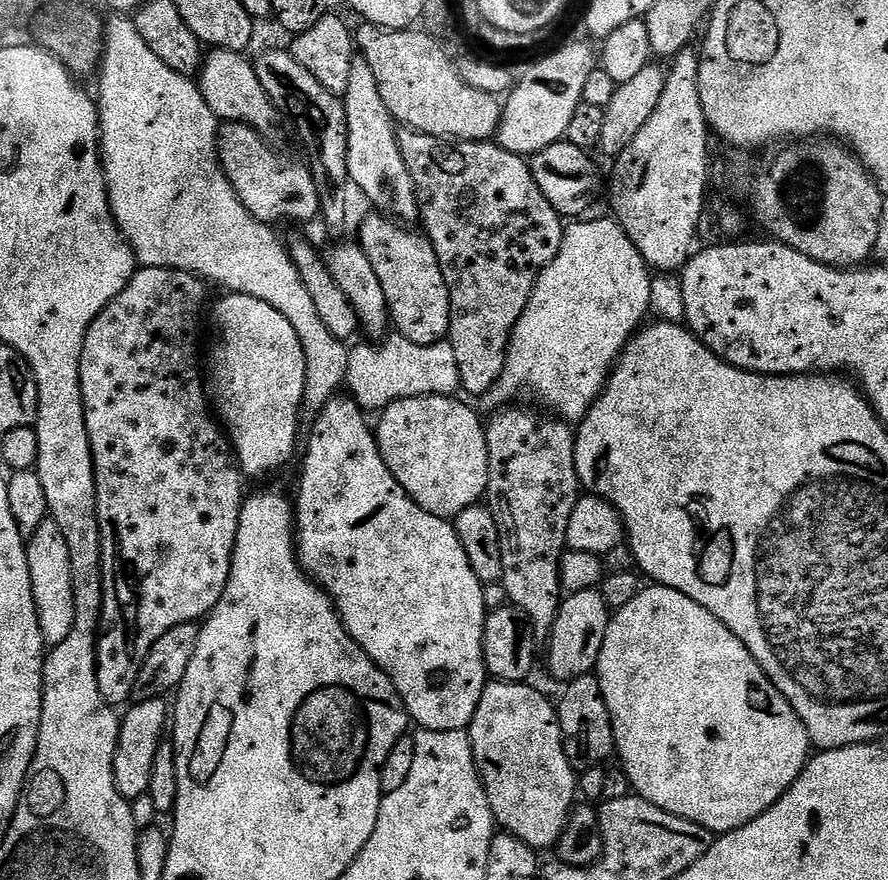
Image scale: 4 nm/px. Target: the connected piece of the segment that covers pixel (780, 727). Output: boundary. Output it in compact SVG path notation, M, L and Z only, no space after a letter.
M663 586L641 587L634 602L629 602L627 606L615 609L611 613L594 675L600 681L602 698L612 719L612 737L616 743L614 752L617 757L620 755L620 764L624 767L629 782L632 783L631 791L678 818L702 826L708 832L713 834L733 832L735 828L741 828L751 820L756 820L770 806L780 801L781 796L788 791L790 785L799 778L802 770L808 765L810 759L808 725L800 721L800 715L793 710L786 697L772 685L768 675L761 670L760 664L750 654L750 650L746 650L740 639L722 621L714 618L710 610L698 606L698 602L686 598L686 594L678 590Z

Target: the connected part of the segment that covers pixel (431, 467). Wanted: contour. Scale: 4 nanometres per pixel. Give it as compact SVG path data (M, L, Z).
M438 396L438 402L432 402L432 406L436 406L438 412L432 412L432 434L424 436L424 442L430 444L430 450L424 448L424 468L412 468L412 472L398 472L394 474L394 478L400 483L402 490L406 490L409 498L418 506L422 506L422 510L435 516L454 518L462 510L479 505L488 491L488 443L484 437L486 424L483 419L480 421L475 410L467 408L460 398L442 402L442 396Z

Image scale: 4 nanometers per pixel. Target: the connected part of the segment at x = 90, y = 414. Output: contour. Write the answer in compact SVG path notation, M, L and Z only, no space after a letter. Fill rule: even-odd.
M141 267L133 274L132 280L98 314L86 334L80 363L80 389L84 403L86 430L92 447L92 465L96 475L96 513L100 523L102 538L102 558L104 559L104 615L102 631L96 646L96 673L98 686L106 703L120 706L127 696L136 691L136 679L158 638L174 626L200 622L211 613L228 585L232 569L232 555L236 549L236 535L240 525L240 511L244 508L245 481L238 467L238 461L222 431L214 419L206 399L206 384L200 381L200 360L196 357L196 335L200 332L200 307L204 304L204 288L191 272L179 272L173 268Z

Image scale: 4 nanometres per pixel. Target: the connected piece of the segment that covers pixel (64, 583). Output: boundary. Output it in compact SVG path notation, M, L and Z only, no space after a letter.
M49 519L43 526L37 528L36 533L27 537L28 565L32 579L32 593L36 603L36 613L40 619L40 629L45 645L55 646L60 644L72 632L76 621L74 614L74 582L70 580L70 546L66 546L66 538L62 530L58 530L58 522Z

